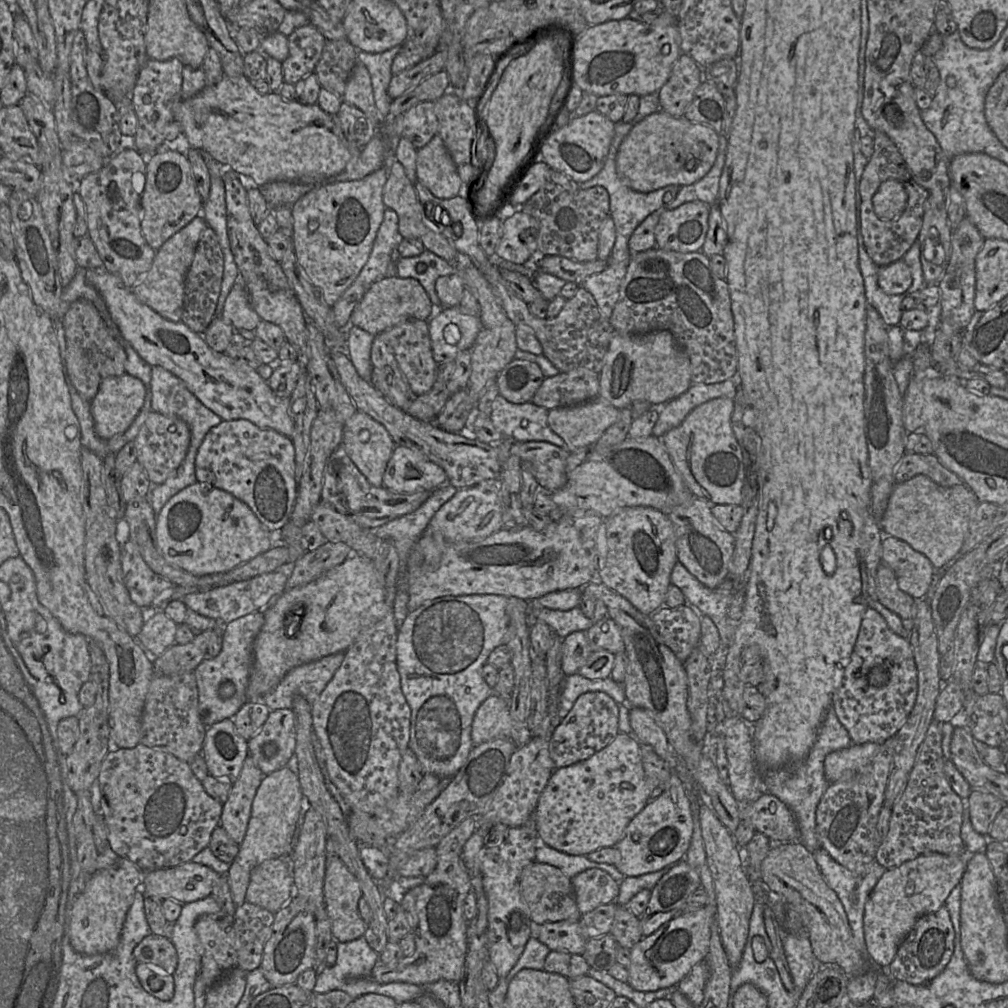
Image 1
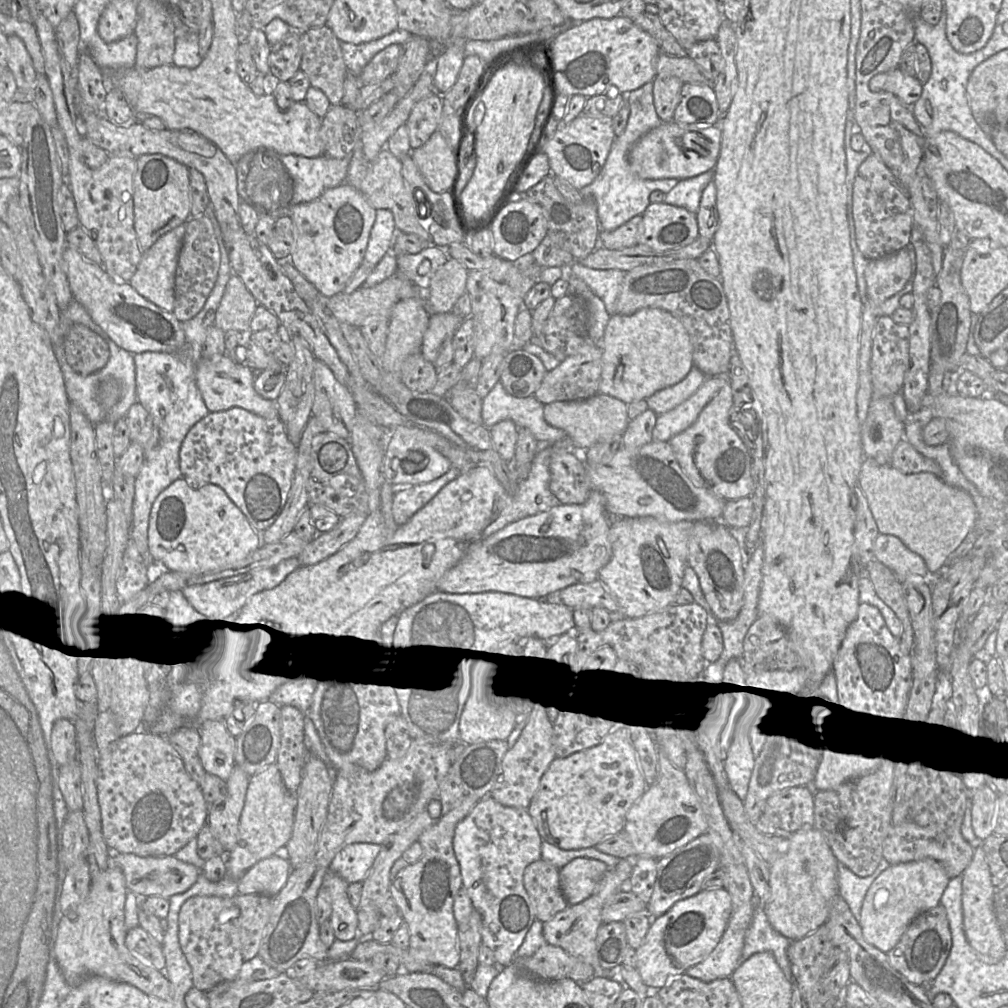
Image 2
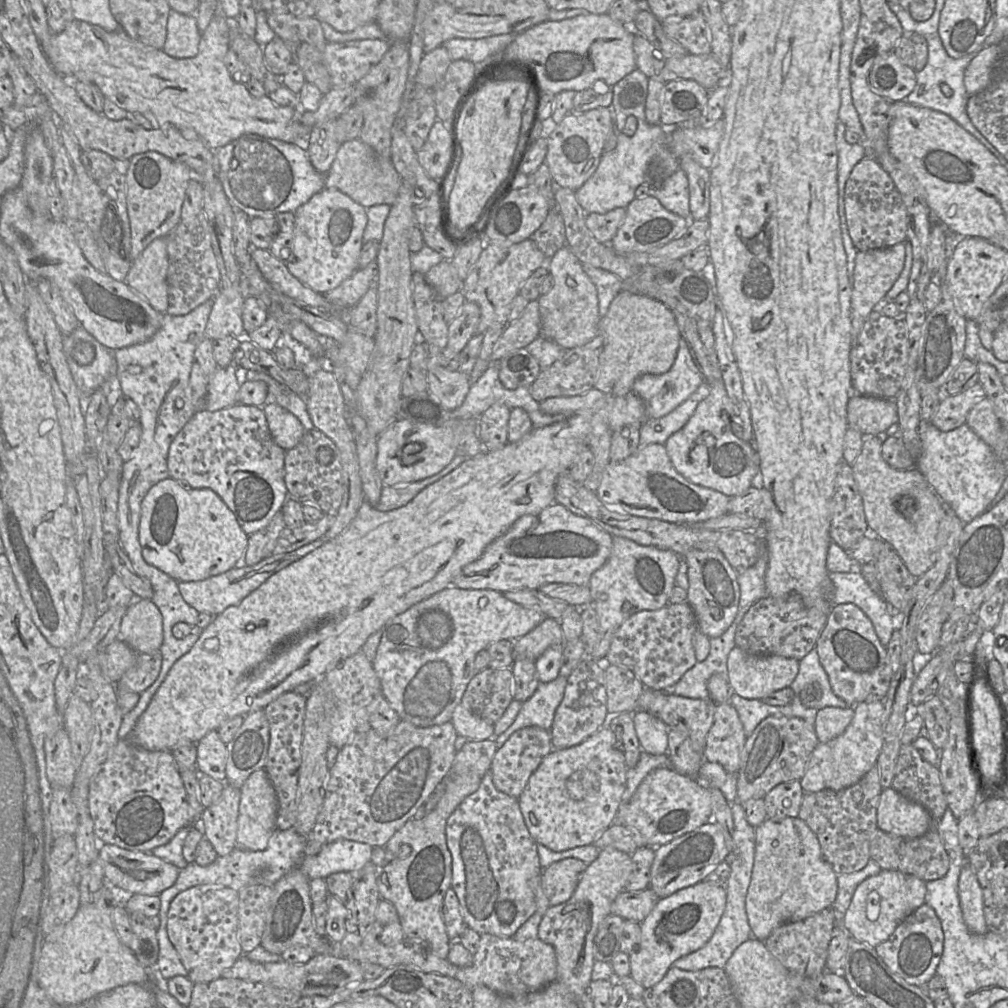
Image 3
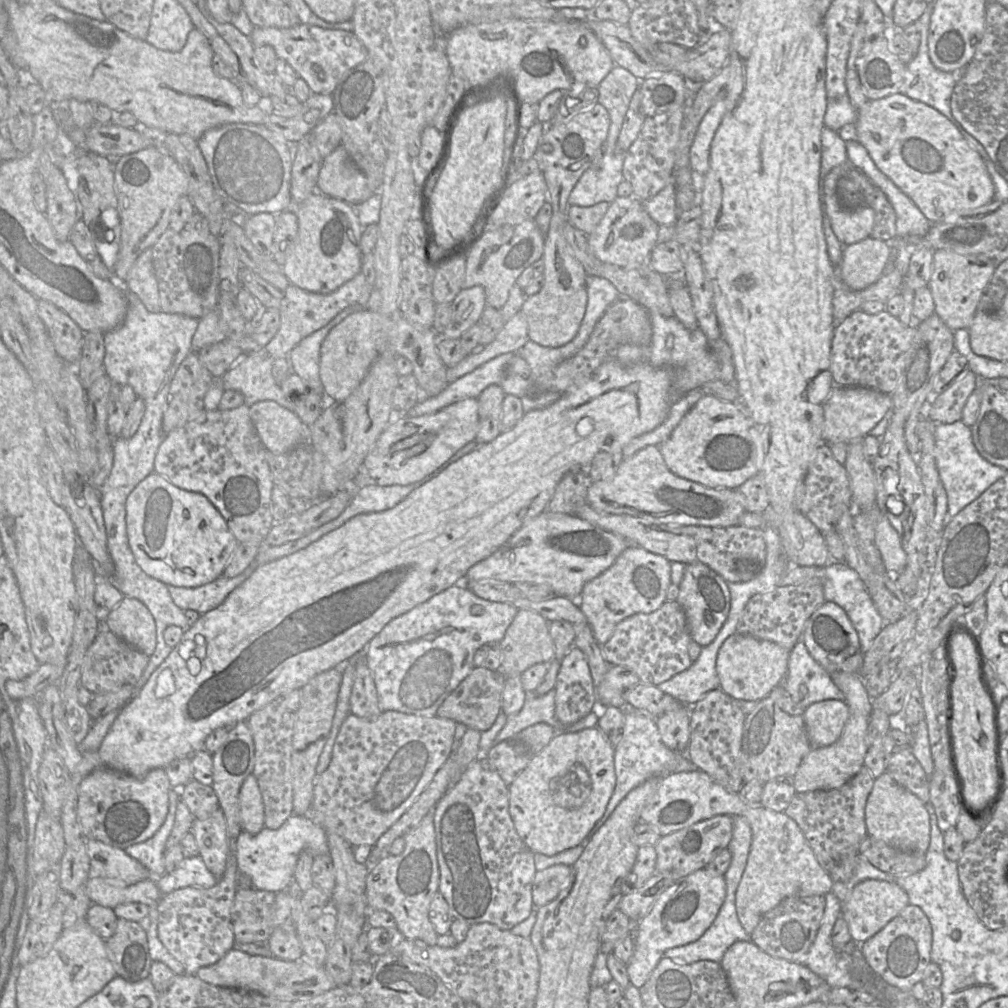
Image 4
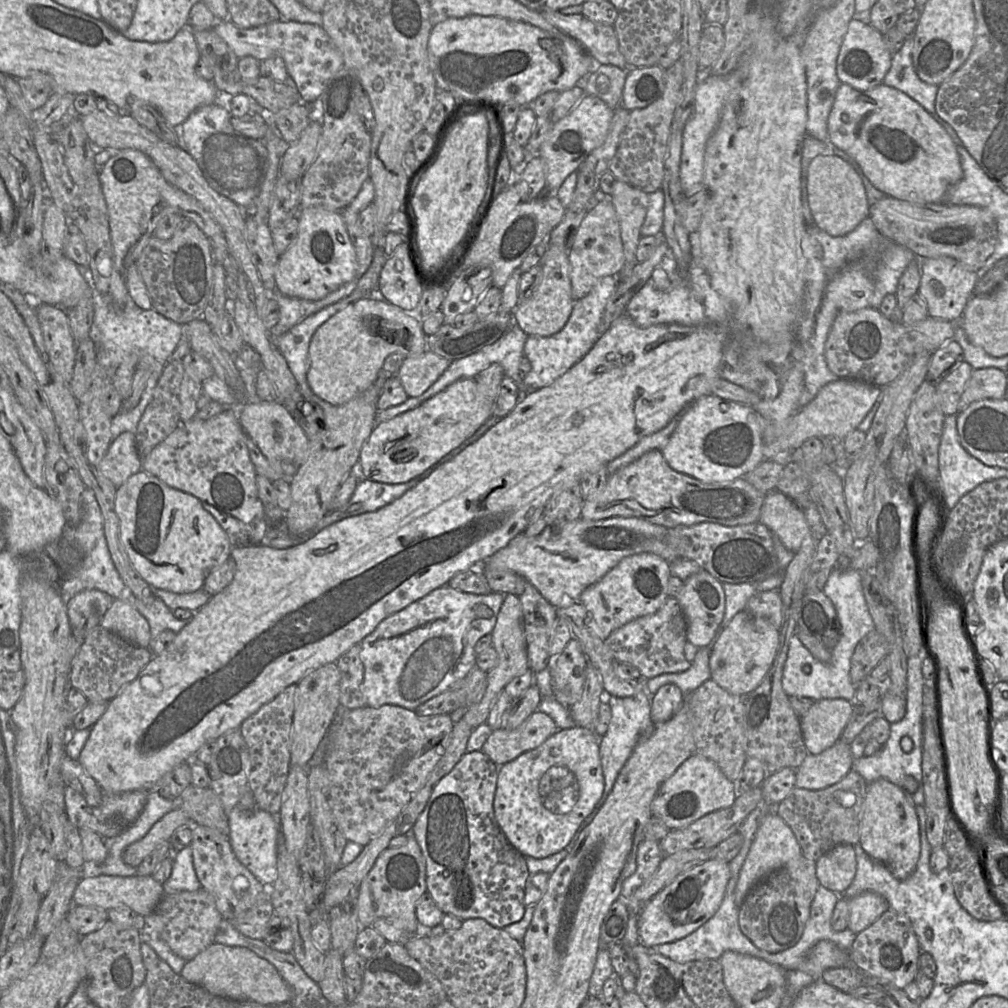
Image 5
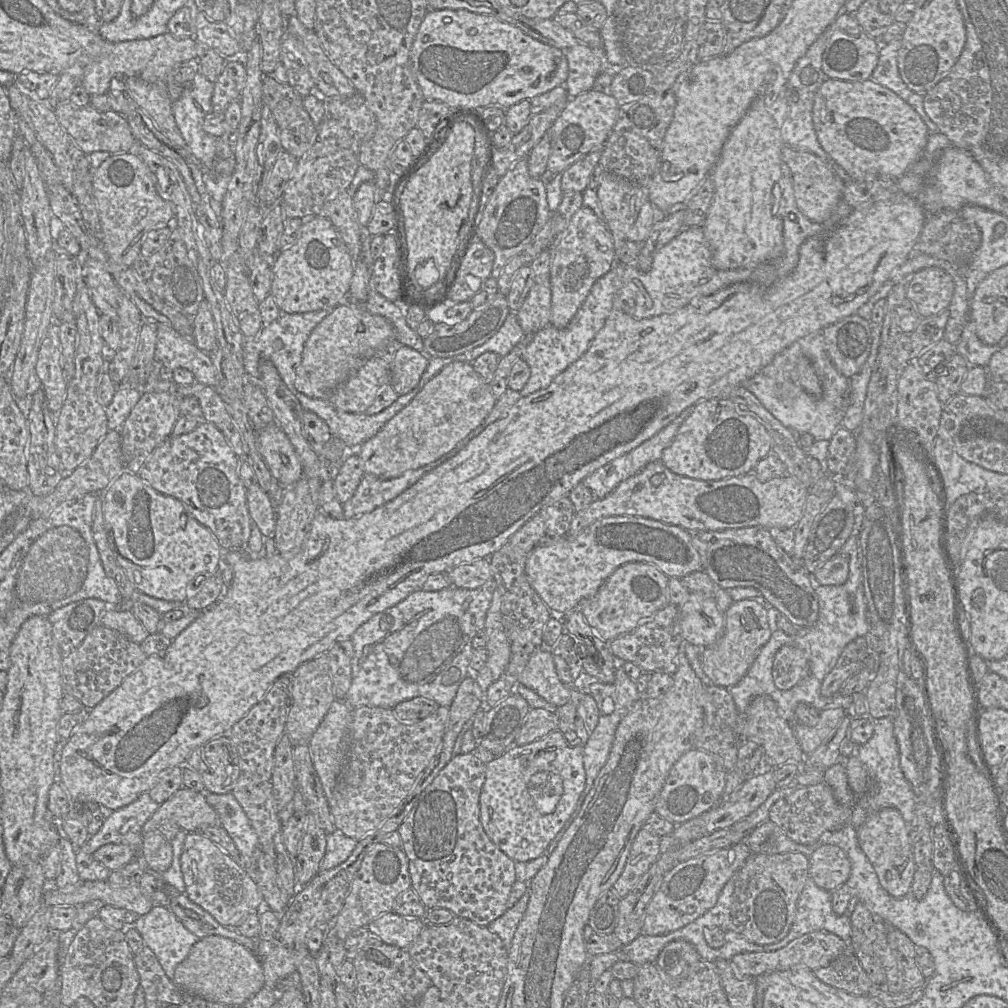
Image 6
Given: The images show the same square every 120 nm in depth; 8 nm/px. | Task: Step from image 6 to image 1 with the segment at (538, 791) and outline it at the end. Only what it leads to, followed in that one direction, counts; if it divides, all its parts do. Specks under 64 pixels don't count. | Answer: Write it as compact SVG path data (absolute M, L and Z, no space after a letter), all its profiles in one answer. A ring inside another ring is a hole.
M620 732L614 741L588 759L554 770L534 812L539 844L569 855L585 856L601 848L616 846L630 821L650 800L640 743L634 735Z

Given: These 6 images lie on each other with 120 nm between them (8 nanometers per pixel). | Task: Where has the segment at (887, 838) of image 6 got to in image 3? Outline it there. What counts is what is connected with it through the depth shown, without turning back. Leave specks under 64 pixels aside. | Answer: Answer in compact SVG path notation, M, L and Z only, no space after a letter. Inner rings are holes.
M889 787L883 789L880 795L877 827L885 833L914 839L925 835L933 828L933 819L923 806Z

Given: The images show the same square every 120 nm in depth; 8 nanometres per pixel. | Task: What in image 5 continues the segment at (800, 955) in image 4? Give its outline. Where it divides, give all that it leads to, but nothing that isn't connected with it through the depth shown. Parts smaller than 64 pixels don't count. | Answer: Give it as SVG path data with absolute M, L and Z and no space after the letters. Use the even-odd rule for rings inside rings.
M804 855L792 859L766 876L748 893L739 907L738 922L741 931L757 948L769 953L795 946L802 937L819 886L816 863Z

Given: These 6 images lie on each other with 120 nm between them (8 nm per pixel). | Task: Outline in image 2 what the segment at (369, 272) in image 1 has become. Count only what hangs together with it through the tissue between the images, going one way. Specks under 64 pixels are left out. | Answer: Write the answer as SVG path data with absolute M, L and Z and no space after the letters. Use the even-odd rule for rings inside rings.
M387 209L376 210L376 218L371 229L363 262L376 267L391 249L394 232L395 220L393 213Z

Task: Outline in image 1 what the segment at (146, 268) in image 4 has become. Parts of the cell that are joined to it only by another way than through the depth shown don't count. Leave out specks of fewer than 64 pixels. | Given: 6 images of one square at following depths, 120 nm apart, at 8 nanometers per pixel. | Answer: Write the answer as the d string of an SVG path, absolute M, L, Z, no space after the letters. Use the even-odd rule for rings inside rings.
M197 216L170 237L156 250L150 270L132 289L142 303L152 308L165 319L173 322L182 321L185 278L193 261L200 235L207 226L208 224L204 218Z

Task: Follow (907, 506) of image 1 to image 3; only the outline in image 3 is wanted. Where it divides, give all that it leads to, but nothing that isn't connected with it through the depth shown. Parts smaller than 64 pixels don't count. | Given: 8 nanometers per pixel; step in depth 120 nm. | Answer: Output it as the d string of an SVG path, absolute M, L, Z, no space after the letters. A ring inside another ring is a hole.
M863 434L862 442L861 452L850 466L863 500L868 527L898 553L912 575L920 577L932 567L936 560L936 537L939 523L944 515L944 503L917 467L907 470L898 470L887 464L881 454L882 437ZM905 496L911 497L915 503L915 509L909 517L899 512L896 506L897 500Z

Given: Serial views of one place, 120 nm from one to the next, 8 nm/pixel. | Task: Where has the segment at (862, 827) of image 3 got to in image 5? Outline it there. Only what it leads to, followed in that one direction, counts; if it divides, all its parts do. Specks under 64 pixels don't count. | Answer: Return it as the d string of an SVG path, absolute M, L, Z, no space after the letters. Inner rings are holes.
M851 770L839 782L820 790L794 787L774 812L792 829L802 849L802 854L816 863L826 852L840 844L859 844L859 825L862 804L868 783Z

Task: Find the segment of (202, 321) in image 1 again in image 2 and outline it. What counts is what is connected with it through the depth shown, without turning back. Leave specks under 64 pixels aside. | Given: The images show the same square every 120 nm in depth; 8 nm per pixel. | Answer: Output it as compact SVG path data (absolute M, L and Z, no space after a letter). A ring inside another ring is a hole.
M204 214L189 218L175 274L175 302L172 314L181 322L195 317L211 294L220 270L221 251L212 221Z

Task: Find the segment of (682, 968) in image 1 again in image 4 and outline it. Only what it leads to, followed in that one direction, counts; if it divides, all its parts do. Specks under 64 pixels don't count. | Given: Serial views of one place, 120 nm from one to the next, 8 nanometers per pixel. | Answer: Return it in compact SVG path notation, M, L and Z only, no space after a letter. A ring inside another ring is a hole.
M707 868L679 879L663 892L636 926L633 955L626 964L630 983L640 989L668 949L698 940L717 917L725 896L724 875L710 874Z

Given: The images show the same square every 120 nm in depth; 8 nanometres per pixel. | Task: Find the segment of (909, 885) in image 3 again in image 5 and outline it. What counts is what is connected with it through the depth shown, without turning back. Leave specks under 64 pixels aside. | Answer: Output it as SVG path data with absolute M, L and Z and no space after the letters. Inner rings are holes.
M864 892L849 899L848 928L858 934L889 910L886 899L874 892Z

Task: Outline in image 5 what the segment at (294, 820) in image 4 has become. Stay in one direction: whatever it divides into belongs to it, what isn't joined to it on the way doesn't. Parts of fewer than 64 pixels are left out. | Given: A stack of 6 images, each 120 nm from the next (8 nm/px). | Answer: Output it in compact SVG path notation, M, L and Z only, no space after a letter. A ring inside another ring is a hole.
M239 806L227 814L229 841L234 855L267 889L270 889L278 876L277 845L281 835L277 816L255 808L244 811Z

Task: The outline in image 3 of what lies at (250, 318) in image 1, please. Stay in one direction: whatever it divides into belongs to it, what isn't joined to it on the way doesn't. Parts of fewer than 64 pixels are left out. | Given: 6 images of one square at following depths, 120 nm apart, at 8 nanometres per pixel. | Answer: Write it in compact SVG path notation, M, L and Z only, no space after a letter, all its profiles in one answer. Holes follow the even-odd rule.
M226 289L214 297L204 337L215 340L225 336L244 337L242 310L244 300L239 289Z

